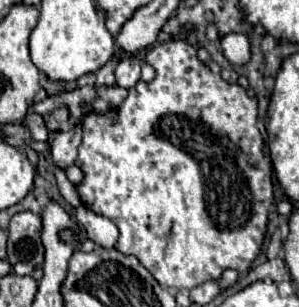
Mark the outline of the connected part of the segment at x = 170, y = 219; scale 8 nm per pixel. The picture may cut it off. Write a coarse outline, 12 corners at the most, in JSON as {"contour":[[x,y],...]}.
{"contour":[[181,39],[85,117],[83,205],[161,287],[267,233],[257,99]]}

